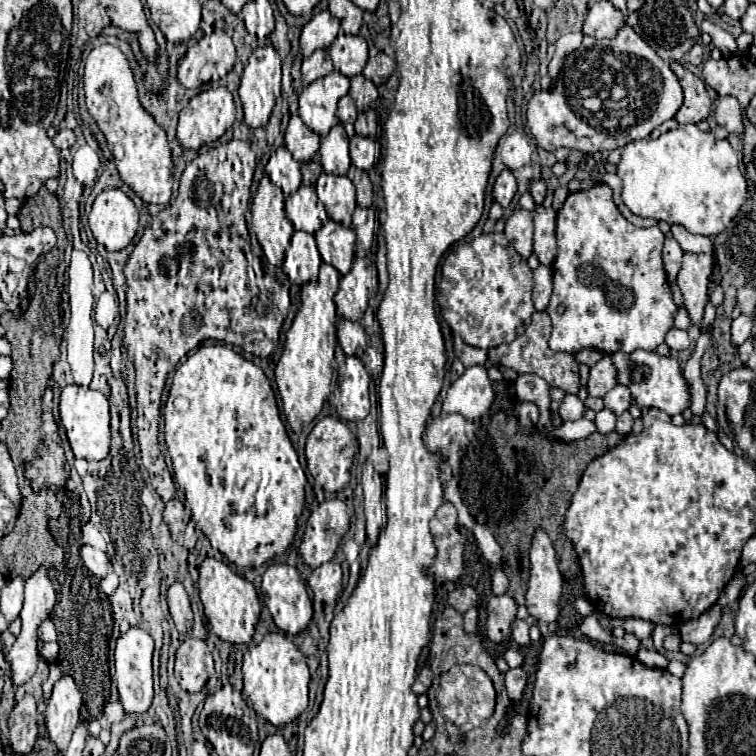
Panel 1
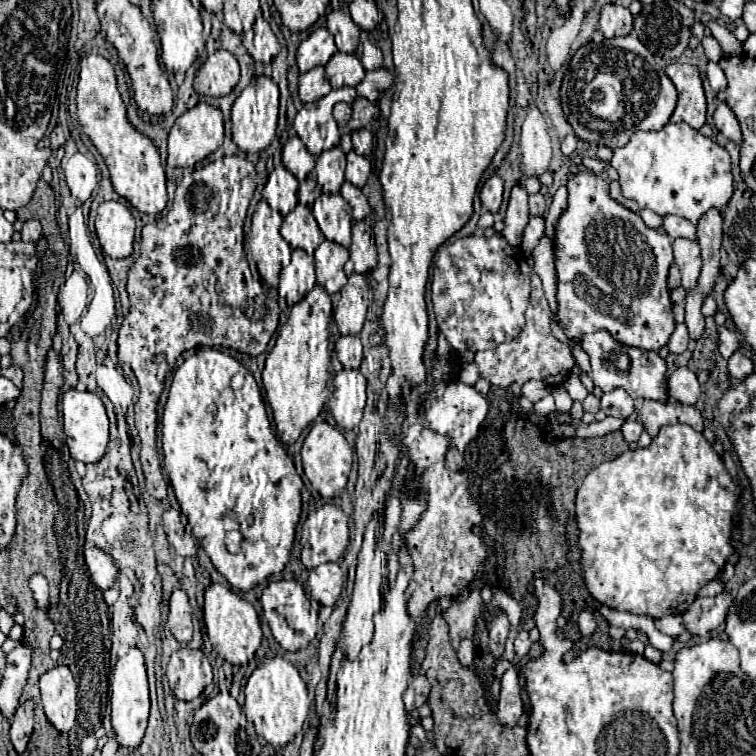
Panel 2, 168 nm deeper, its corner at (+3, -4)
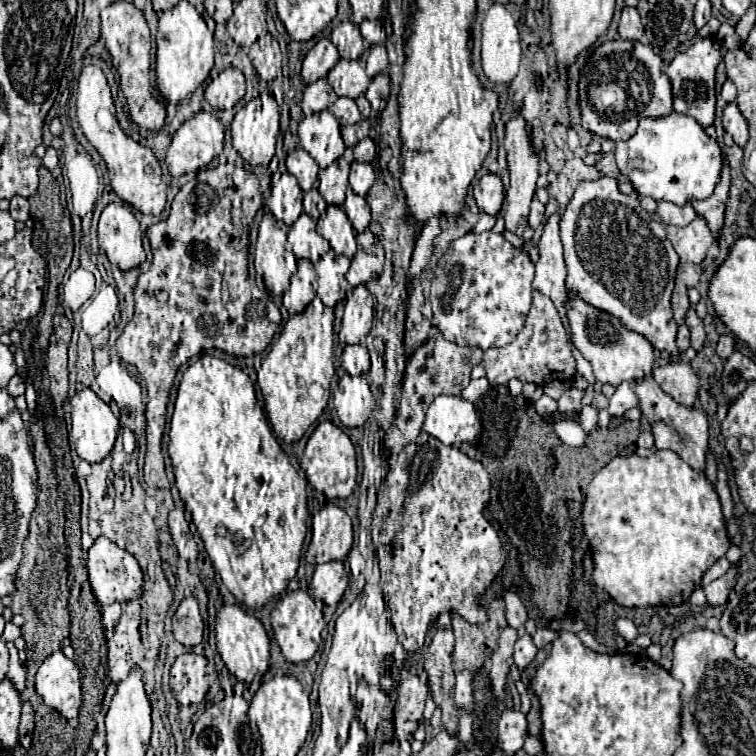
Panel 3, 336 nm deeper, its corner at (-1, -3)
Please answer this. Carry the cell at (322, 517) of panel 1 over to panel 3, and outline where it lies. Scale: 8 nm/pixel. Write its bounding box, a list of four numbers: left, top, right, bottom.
[307,504,353,564]

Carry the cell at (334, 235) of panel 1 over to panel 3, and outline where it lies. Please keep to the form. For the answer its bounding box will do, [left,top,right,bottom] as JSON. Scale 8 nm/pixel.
[315,250,349,308]

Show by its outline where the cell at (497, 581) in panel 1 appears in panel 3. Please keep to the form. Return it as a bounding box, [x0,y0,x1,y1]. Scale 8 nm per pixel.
[499,708,527,754]

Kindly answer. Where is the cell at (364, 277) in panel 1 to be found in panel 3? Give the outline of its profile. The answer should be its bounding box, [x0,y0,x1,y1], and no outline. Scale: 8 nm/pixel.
[339,284,375,344]

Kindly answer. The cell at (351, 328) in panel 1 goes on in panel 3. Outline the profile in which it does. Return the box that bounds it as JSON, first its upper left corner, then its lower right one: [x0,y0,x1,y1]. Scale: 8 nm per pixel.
[343,344,369,376]

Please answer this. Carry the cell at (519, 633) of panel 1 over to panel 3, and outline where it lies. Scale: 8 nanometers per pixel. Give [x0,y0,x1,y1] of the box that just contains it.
[515,634,537,670]

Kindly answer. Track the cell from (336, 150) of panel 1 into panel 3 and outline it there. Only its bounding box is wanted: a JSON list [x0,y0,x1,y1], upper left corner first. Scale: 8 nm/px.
[319,158,349,206]

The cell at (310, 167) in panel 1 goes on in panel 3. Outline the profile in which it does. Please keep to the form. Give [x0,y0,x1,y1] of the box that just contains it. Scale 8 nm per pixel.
[303,188,328,222]

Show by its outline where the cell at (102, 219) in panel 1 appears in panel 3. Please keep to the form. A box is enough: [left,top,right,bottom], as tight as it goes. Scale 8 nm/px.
[97,202,145,272]

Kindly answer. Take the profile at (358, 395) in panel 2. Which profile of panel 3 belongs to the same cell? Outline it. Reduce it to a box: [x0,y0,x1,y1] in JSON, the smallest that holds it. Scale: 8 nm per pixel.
[333,370,375,426]

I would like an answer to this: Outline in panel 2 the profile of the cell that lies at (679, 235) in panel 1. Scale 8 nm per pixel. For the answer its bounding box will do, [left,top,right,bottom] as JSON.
[663,215,695,239]

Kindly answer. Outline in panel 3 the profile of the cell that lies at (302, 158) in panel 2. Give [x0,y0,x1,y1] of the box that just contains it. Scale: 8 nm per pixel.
[287,148,319,192]

